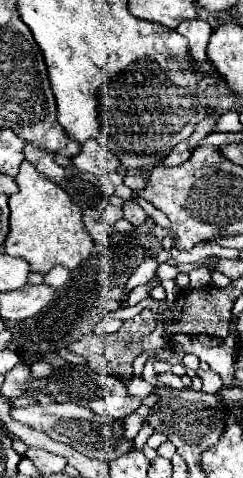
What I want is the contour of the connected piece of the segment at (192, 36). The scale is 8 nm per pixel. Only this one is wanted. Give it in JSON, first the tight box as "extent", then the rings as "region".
{"extent":[175,16,213,62],"region":[[[199,16],[191,18],[191,20],[183,20],[175,30],[189,40],[189,50],[191,50],[193,60],[197,60],[197,62],[207,60],[205,48],[207,48],[207,40],[213,32],[213,28],[209,26],[207,20],[199,18]]]}

